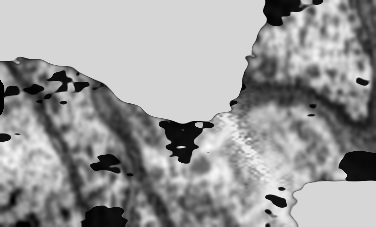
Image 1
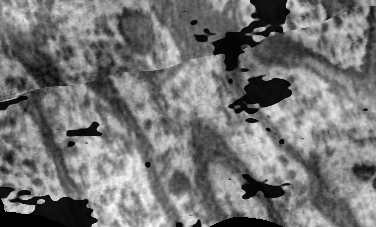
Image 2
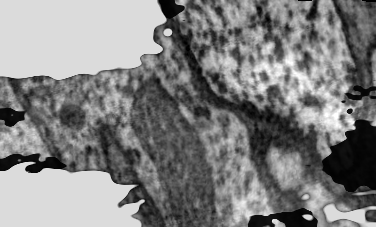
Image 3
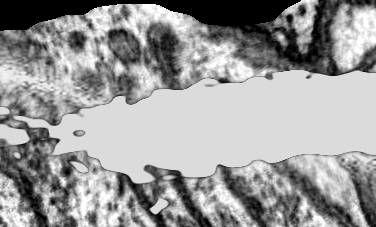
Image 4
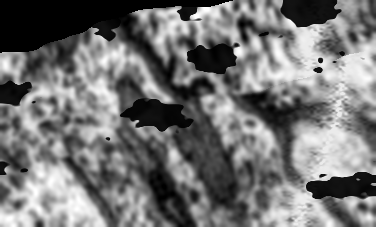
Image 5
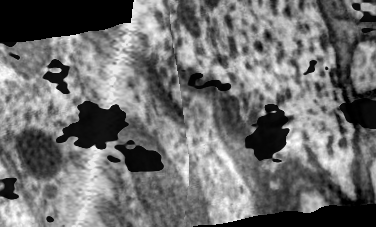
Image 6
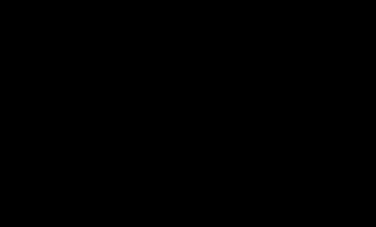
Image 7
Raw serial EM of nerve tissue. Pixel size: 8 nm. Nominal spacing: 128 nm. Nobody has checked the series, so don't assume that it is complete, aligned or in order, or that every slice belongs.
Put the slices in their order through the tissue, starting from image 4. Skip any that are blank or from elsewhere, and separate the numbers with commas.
4, 2, 1, 5, 3, 6

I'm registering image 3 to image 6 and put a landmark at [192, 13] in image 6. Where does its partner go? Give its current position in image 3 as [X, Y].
[219, 44]

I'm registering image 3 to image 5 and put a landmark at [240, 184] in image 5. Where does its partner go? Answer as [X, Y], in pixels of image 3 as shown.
[200, 165]

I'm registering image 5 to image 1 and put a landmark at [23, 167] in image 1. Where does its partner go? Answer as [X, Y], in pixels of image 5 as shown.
[40, 193]

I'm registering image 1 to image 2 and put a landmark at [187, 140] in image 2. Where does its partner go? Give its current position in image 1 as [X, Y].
[189, 171]

